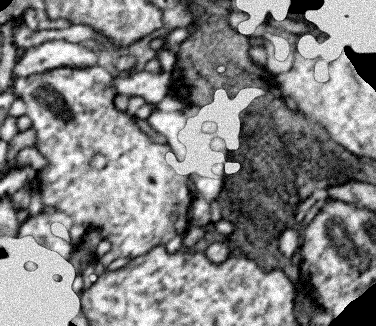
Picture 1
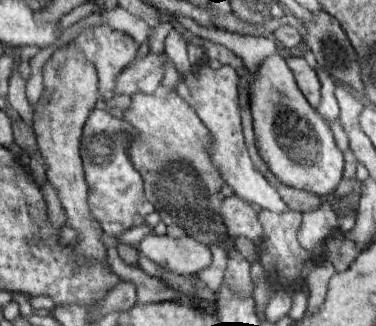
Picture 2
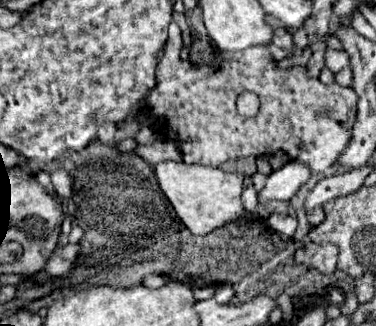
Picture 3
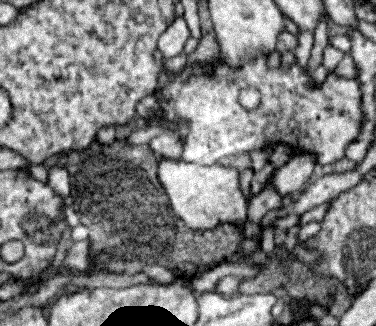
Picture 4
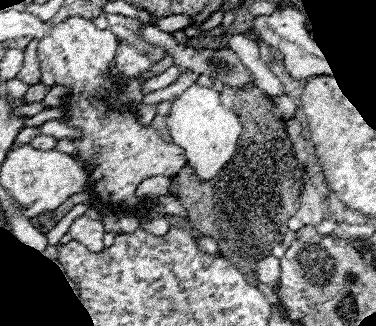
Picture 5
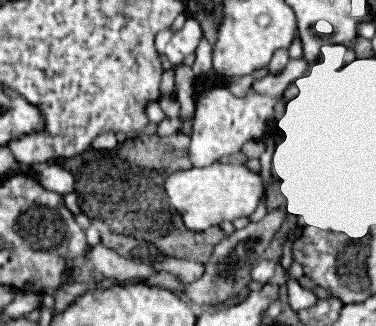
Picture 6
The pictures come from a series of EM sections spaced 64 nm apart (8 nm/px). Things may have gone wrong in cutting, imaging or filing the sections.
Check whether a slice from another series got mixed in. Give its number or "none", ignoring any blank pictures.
2

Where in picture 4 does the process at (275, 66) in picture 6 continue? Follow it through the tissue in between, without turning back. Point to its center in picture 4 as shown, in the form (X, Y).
(286, 43)

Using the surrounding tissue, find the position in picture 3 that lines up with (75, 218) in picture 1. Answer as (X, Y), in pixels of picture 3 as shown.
(224, 51)

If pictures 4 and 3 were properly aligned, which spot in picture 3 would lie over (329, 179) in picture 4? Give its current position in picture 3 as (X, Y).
(330, 182)

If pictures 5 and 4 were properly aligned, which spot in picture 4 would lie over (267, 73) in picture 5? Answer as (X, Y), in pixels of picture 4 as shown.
(222, 278)

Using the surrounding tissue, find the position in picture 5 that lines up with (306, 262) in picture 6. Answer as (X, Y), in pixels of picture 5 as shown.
(212, 7)

